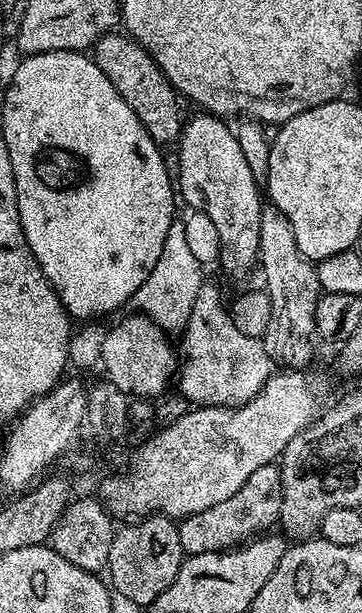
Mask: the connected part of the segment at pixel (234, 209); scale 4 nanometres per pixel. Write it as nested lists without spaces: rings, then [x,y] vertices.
[[[197,114],[182,125],[182,134],[176,141],[178,148],[178,172],[176,168],[176,192],[198,212],[210,219],[214,232],[218,235],[218,244],[222,247],[222,268],[226,272],[235,272],[242,276],[245,272],[255,271],[260,246],[261,208],[263,193],[252,178],[251,167],[247,165],[243,151],[234,136],[234,128],[225,119],[209,114]]]

